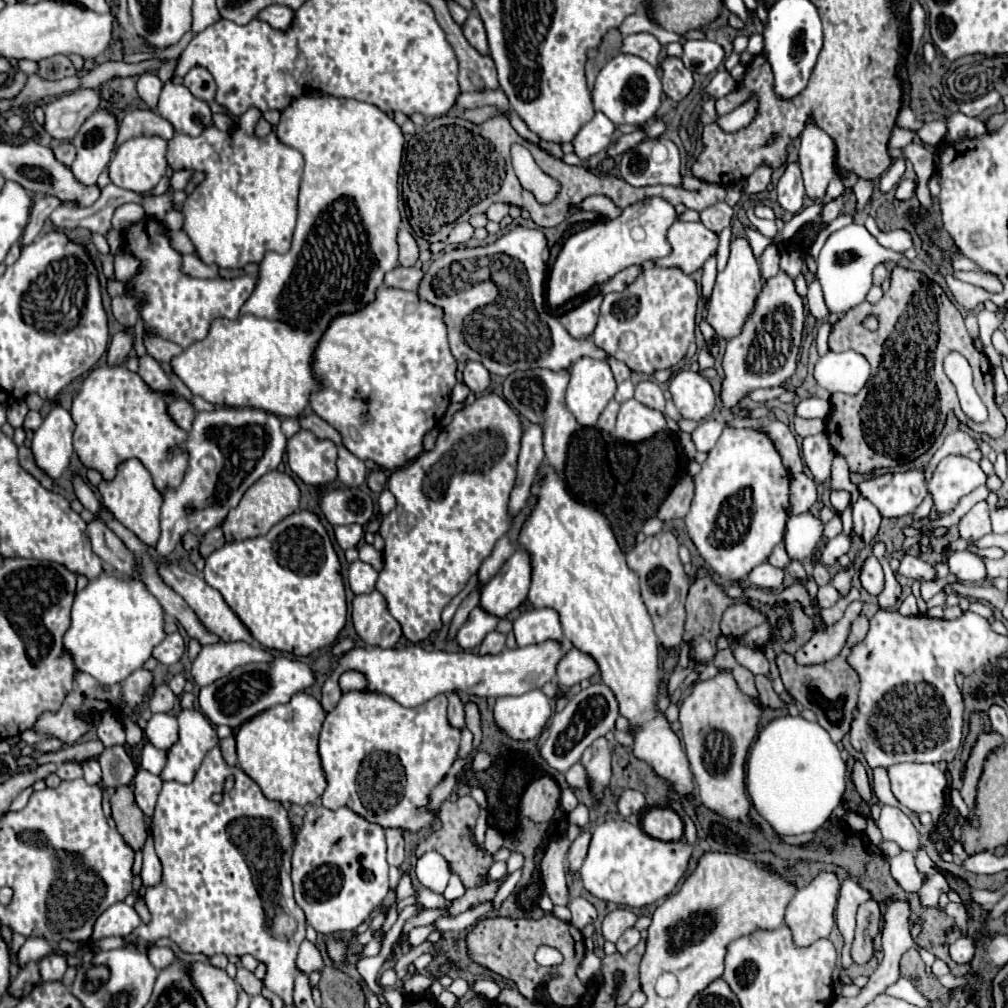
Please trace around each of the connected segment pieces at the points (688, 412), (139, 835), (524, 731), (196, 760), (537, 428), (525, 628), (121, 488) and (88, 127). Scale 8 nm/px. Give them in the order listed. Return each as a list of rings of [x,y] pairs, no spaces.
[[[679,370],[669,380],[669,392],[683,418],[705,420],[715,408],[715,392],[703,376],[693,370]]]
[[[119,786],[115,790],[115,794],[111,796],[111,810],[113,810],[113,820],[123,840],[133,850],[141,850],[147,838],[145,814],[137,806],[131,786]]]
[[[531,690],[521,696],[503,696],[495,702],[495,722],[513,738],[539,738],[553,710],[549,698],[541,690]]]
[[[183,710],[179,716],[179,742],[167,752],[167,766],[161,780],[187,784],[193,780],[205,754],[219,744],[211,722],[197,710]]]
[[[529,424],[529,428],[523,434],[521,440],[521,454],[519,454],[519,466],[517,466],[517,484],[511,492],[509,500],[509,512],[515,516],[523,502],[527,502],[531,494],[531,484],[535,480],[537,468],[543,464],[545,452],[543,452],[543,426],[541,424]]]
[[[535,608],[523,612],[515,624],[513,632],[517,638],[517,646],[541,644],[545,640],[553,640],[563,644],[563,630],[559,624],[559,614],[553,608]]]
[[[125,460],[117,466],[117,474],[113,480],[101,480],[97,486],[101,494],[103,506],[125,526],[129,528],[143,544],[155,546],[159,540],[159,508],[161,508],[161,494],[153,484],[149,470],[137,460]]]
[[[97,110],[83,122],[73,138],[77,158],[71,166],[71,172],[77,182],[85,186],[97,182],[97,176],[107,168],[109,158],[115,152],[117,130],[119,122],[111,110]]]

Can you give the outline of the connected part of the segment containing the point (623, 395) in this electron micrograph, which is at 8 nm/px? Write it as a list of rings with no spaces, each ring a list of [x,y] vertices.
[[[625,380],[625,382],[621,382],[619,384],[619,388],[617,388],[617,394],[615,394],[615,400],[621,404],[621,402],[625,402],[625,400],[629,400],[629,398],[633,398],[633,382],[631,380]]]

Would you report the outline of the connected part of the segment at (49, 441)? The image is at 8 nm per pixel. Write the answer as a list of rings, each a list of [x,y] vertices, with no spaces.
[[[63,406],[53,408],[33,436],[33,456],[37,466],[51,478],[59,478],[73,454],[75,422]]]

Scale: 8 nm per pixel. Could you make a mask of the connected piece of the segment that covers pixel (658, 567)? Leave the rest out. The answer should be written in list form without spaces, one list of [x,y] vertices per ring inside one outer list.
[[[663,530],[655,536],[645,538],[627,554],[627,566],[635,570],[641,580],[641,596],[653,618],[655,634],[663,644],[663,648],[667,650],[681,646],[683,624],[685,624],[685,598],[691,586],[691,580],[685,574],[685,568],[679,560],[677,548],[679,548],[677,538],[669,530]]]

